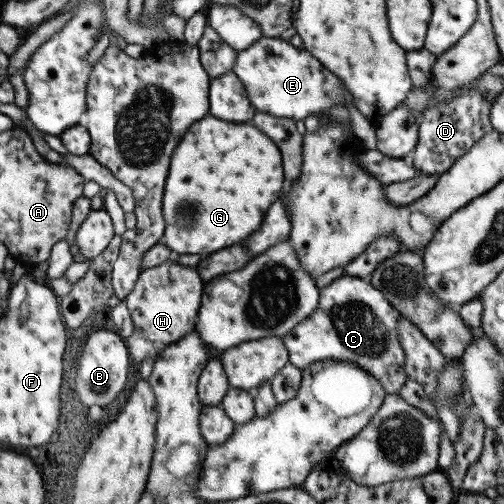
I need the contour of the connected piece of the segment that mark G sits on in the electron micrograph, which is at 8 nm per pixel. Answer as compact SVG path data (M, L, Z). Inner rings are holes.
M205 116L183 134L181 142L171 154L169 172L165 178L162 194L162 215L165 221L162 243L173 253L200 254L201 256L217 252L225 246L237 244L247 238L253 230L259 228L261 218L269 204L279 198L279 190L283 188L283 172L281 172L281 156L277 146L261 134L251 124L235 124L221 122L213 116ZM191 218L189 224L179 224L179 220Z

